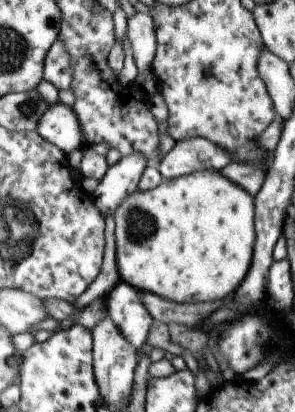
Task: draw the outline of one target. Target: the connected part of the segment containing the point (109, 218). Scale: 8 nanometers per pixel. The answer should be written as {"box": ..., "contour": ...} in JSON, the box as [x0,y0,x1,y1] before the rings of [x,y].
{"box":[71,214,120,309],"contour":[[[107,214],[104,219],[105,231],[105,246],[103,248],[102,254],[102,264],[99,270],[99,274],[93,280],[90,286],[83,294],[75,298],[75,302],[71,304],[74,308],[82,309],[88,306],[93,300],[97,298],[105,297],[113,290],[113,286],[120,281],[120,277],[117,271],[117,266],[115,263],[116,257],[114,252],[114,216]]]}

